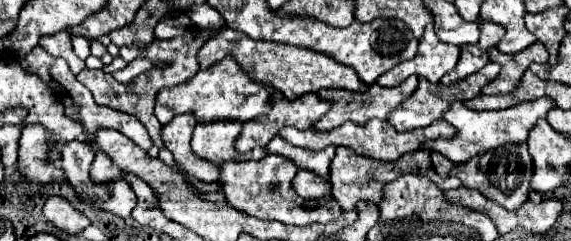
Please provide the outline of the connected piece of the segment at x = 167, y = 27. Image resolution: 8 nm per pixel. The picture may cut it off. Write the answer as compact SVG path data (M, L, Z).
M169 16L169 18L165 18L165 20L161 20L159 24L157 24L157 28L155 28L155 36L157 38L163 38L163 40L171 40L171 38L175 38L177 36L177 26L175 26L175 18L173 16Z

